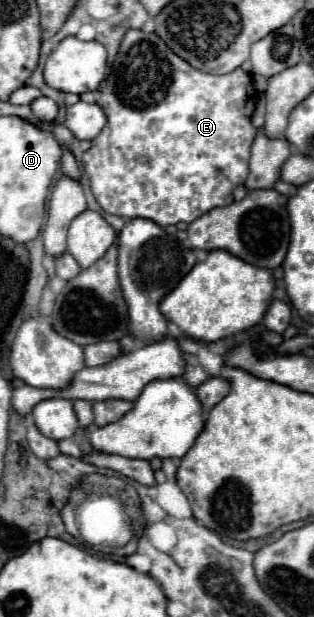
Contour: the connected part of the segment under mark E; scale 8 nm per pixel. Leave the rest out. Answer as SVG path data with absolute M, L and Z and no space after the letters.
M129 29L121 41L117 59L111 67L111 75L107 79L107 95L105 95L105 85L101 89L101 99L97 101L99 107L105 111L109 111L109 121L107 125L101 129L101 133L91 141L89 151L85 151L83 155L83 167L85 173L89 175L91 181L91 191L97 199L97 203L103 207L103 211L111 213L111 215L119 215L119 217L145 217L155 221L161 227L167 225L177 225L179 221L191 223L195 221L195 217L201 217L203 213L215 209L215 207L223 207L229 205L233 201L233 189L237 185L241 185L247 179L249 173L249 155L251 155L251 145L255 139L257 129L251 125L251 113L253 113L253 83L251 83L251 75L247 75L245 71L231 71L227 75L209 75L209 73L199 73L199 69L191 67L187 61L183 61L179 55L175 55L165 41L157 35L157 33L143 33L137 29Z

